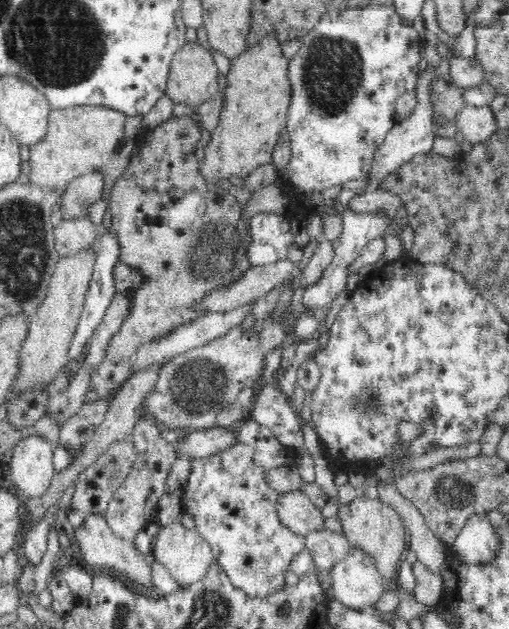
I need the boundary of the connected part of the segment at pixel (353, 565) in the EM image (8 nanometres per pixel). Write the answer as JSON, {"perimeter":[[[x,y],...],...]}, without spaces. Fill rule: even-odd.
{"perimeter":[[[354,548],[335,566],[330,567],[331,587],[334,600],[341,602],[347,609],[355,611],[369,610],[383,595],[383,577],[380,575],[373,559],[362,550]]]}

